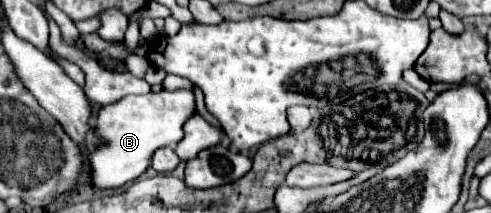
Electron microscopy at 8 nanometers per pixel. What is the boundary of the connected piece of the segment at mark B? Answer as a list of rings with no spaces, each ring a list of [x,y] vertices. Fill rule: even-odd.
[[[161,90],[149,92],[145,96],[125,96],[123,100],[103,106],[97,114],[95,126],[95,144],[91,146],[91,170],[93,170],[93,184],[97,188],[115,188],[139,178],[151,164],[151,154],[165,146],[175,146],[183,138],[183,124],[195,114],[195,96],[193,90]]]

